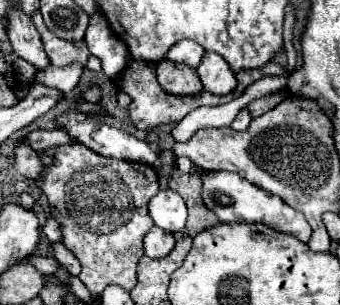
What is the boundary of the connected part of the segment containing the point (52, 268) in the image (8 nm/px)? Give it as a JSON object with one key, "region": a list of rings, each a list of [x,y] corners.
{"region":[[[31,255],[29,257],[29,263],[33,263],[41,273],[49,273],[49,275],[55,275],[57,269],[59,269],[59,263],[51,257],[43,257],[43,255]]]}

